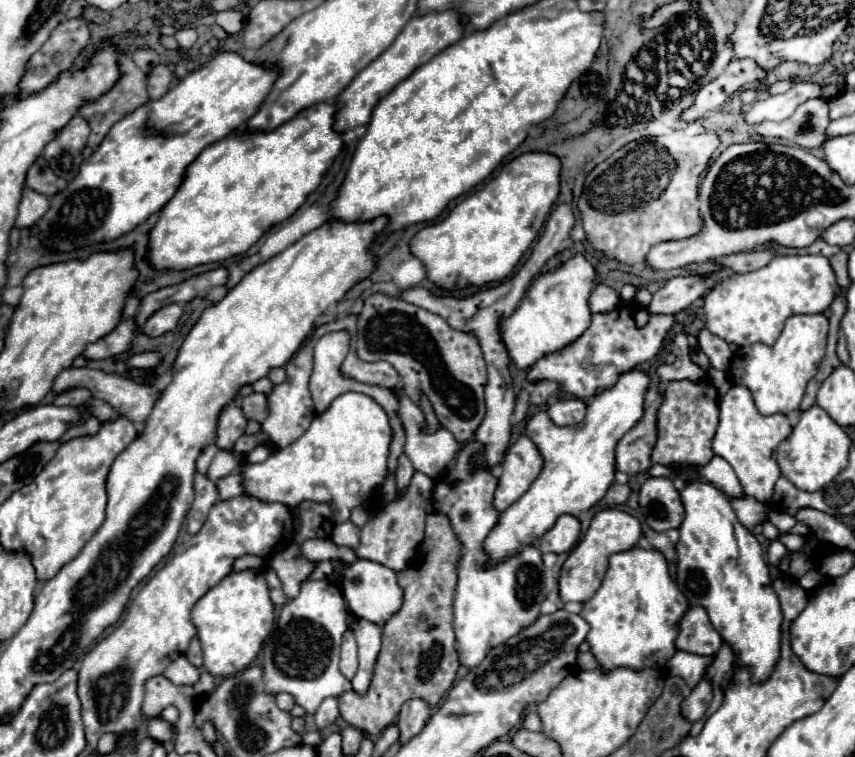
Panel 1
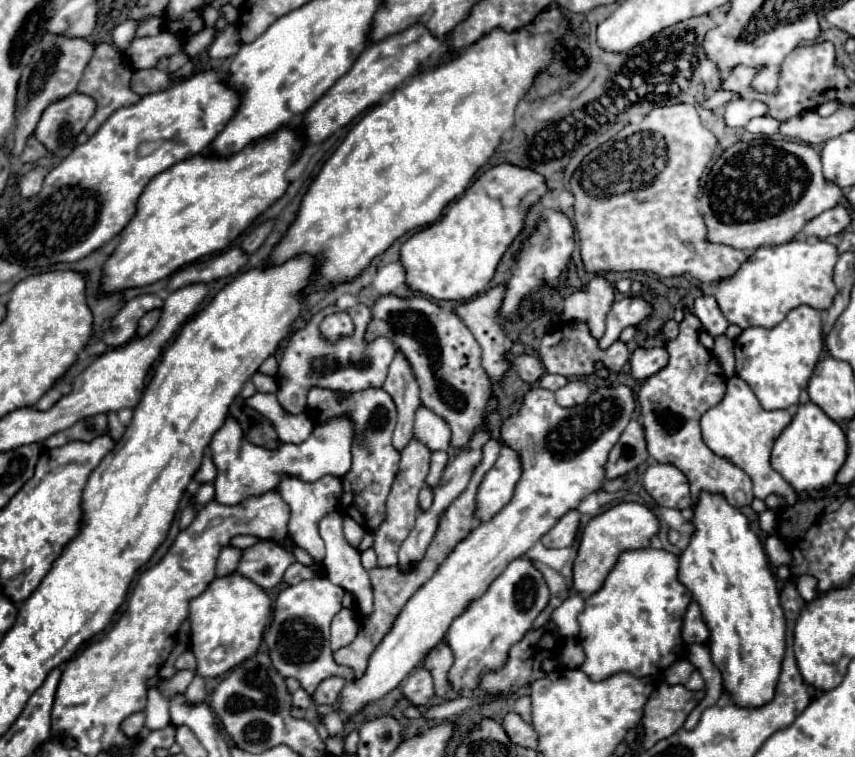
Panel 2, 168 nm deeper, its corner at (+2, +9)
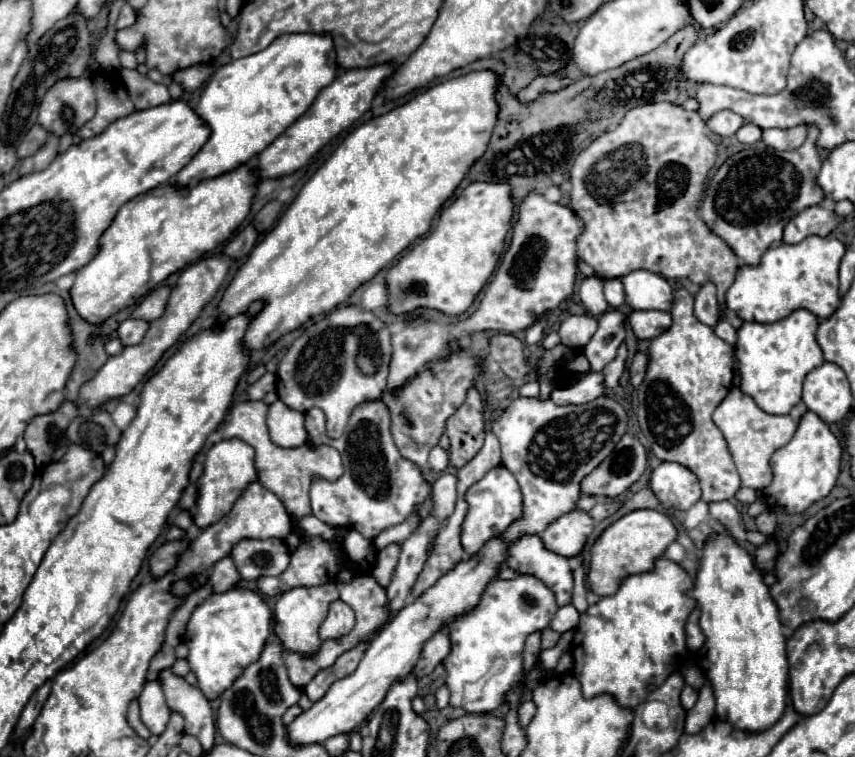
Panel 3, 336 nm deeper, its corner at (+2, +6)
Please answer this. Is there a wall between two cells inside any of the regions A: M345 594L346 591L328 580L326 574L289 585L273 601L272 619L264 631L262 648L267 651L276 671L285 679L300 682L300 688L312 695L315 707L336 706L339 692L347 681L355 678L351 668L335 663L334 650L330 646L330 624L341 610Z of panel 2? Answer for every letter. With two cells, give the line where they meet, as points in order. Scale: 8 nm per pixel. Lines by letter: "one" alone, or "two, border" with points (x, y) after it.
A: two, border (348, 680), (339, 675), (326, 677), (317, 685), (312, 694)

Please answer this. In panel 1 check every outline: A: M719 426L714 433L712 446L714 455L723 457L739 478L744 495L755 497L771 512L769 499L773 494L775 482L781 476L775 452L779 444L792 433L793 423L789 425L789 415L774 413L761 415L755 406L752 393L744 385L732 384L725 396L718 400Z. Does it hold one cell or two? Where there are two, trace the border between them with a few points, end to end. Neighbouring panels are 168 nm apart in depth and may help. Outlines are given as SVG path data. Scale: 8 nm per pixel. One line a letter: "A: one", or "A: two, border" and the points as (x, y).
A: one

